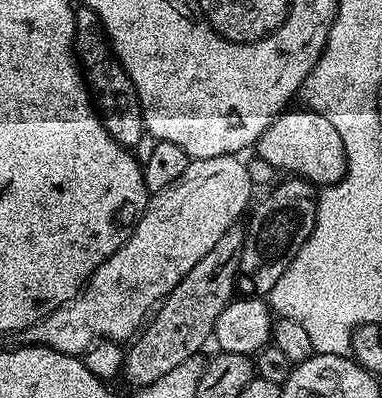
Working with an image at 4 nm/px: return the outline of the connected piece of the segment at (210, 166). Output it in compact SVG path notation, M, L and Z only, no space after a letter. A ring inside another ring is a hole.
M234 155L192 160L178 182L166 186L166 190L155 193L149 199L130 238L113 256L106 258L98 270L94 270L83 290L70 302L58 306L46 314L46 318L19 333L19 343L80 358L100 340L131 341L143 329L153 309L172 293L174 286L178 286L190 270L194 270L194 266L198 266L198 262L202 262L202 258L206 258L206 254L210 254L210 250L214 250L214 242L218 242L218 238L222 238L222 234L226 234L226 230L249 211L253 203L252 176L240 159L239 155Z

